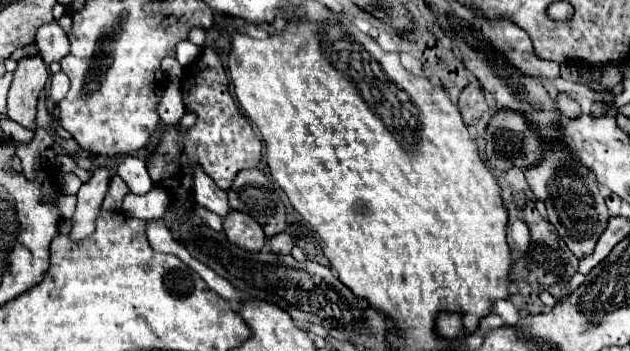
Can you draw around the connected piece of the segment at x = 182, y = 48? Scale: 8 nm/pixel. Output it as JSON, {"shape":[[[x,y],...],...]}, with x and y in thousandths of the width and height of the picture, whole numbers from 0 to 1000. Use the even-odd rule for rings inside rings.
{"shape":[[[289,114],[289,120],[279,131],[279,171],[283,171],[289,188],[302,182],[305,171],[311,171],[314,154],[317,154],[317,137],[308,131],[308,125],[298,120],[298,114]]]}

